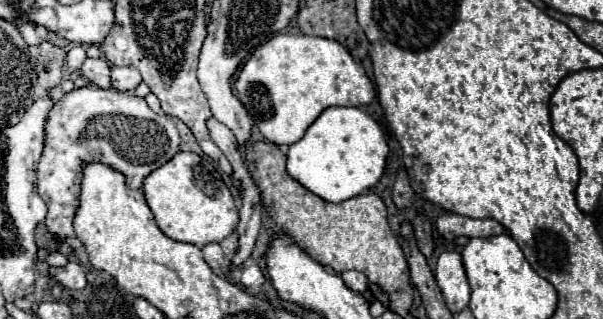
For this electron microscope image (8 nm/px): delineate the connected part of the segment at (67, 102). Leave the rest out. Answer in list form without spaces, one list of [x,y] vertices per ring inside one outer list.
[[[85,85],[81,89],[73,89],[67,93],[49,113],[45,125],[45,151],[39,159],[37,167],[37,181],[39,181],[39,195],[47,203],[47,219],[45,225],[57,237],[73,235],[73,215],[77,211],[77,197],[81,185],[81,169],[91,161],[103,161],[113,169],[121,171],[127,177],[127,185],[131,189],[143,189],[143,181],[149,173],[157,167],[163,167],[173,155],[179,153],[181,137],[173,123],[173,119],[165,113],[155,113],[149,109],[147,101],[137,97],[135,93],[125,93],[117,89],[99,89],[95,85]]]

